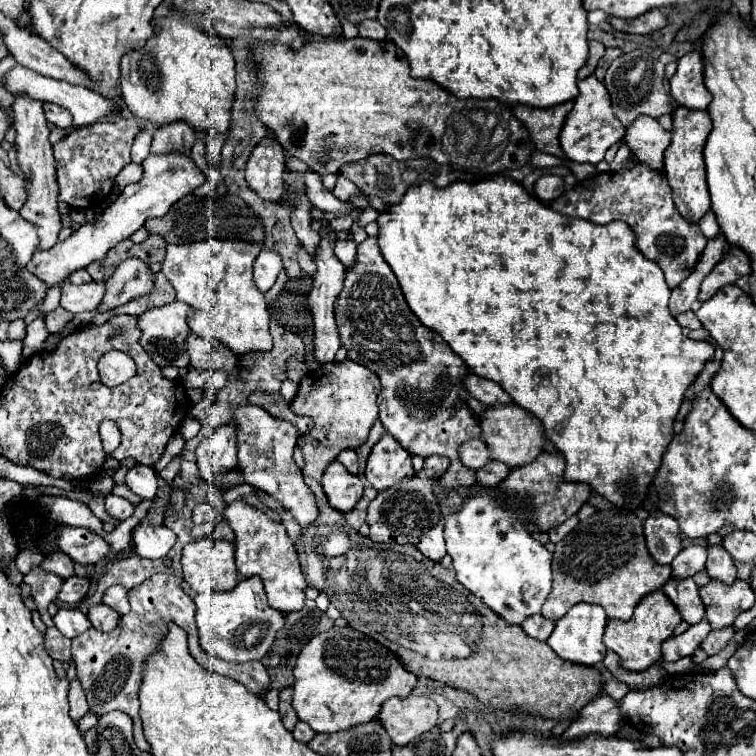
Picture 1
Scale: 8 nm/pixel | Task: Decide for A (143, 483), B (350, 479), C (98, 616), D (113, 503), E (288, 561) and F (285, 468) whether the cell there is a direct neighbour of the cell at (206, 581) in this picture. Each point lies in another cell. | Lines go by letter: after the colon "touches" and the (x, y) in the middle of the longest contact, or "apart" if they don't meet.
A: apart
B: apart
C: apart
D: apart
E: touches (235, 561)
F: apart

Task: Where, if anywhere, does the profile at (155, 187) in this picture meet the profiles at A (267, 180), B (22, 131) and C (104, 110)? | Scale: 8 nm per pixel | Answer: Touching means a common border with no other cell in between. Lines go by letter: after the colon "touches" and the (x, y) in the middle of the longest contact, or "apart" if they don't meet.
A: apart
B: touches (49, 247)
C: apart

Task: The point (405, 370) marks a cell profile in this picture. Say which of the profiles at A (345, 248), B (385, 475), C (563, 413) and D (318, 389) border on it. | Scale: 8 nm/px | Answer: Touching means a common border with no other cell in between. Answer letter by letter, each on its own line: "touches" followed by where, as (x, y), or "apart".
A: touches (355, 258)
B: touches (398, 442)
C: touches (414, 312)
D: touches (378, 379)

